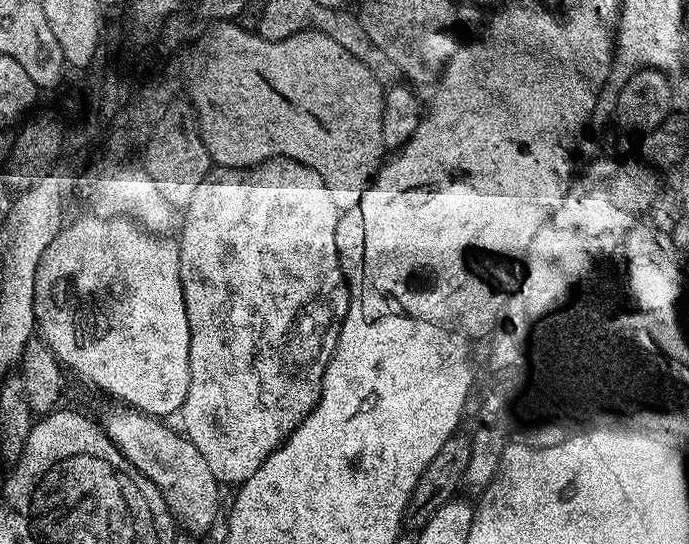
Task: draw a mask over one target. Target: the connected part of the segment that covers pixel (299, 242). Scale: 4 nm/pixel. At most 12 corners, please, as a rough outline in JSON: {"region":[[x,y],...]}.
{"region":[[285,160],[184,210],[178,419],[239,486],[315,408],[260,350],[338,288],[340,211]]}

